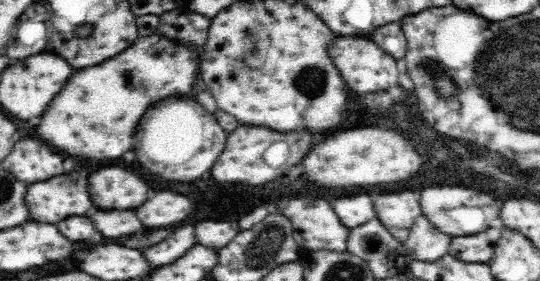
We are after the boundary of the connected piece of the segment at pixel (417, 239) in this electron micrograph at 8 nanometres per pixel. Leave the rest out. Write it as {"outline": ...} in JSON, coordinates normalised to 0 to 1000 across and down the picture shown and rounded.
{"outline":[[[778,765],[761,804],[750,879],[767,929],[804,932],[830,904],[833,847],[811,826],[785,765]]]}

